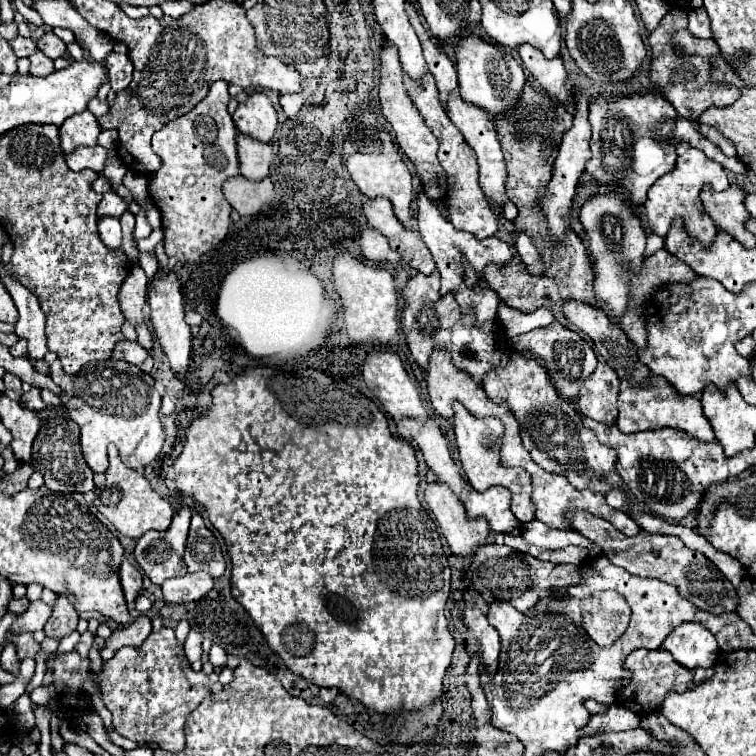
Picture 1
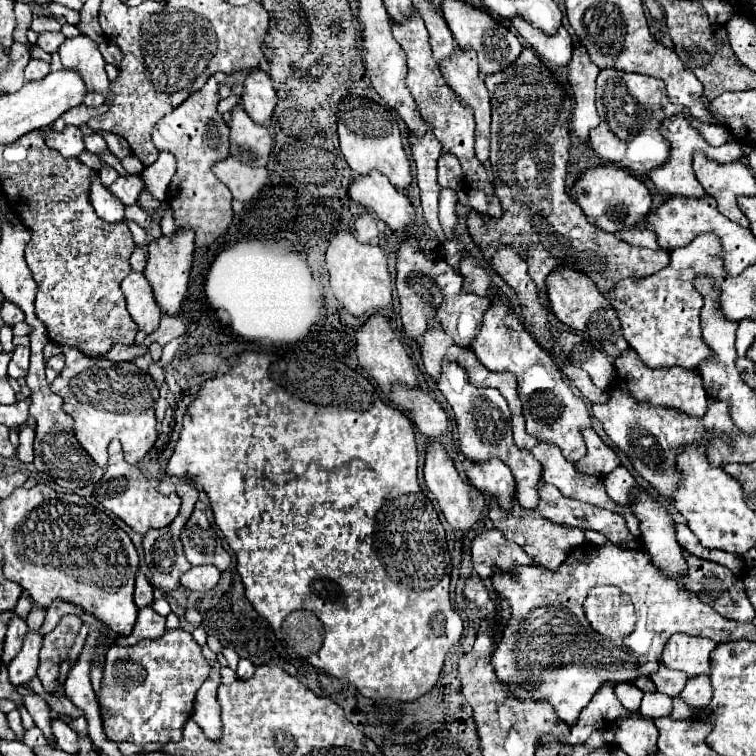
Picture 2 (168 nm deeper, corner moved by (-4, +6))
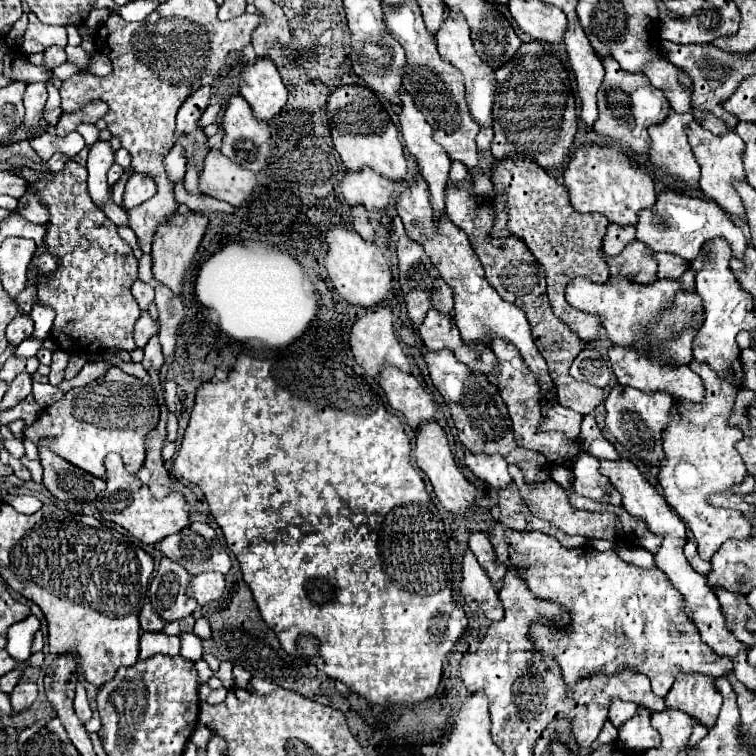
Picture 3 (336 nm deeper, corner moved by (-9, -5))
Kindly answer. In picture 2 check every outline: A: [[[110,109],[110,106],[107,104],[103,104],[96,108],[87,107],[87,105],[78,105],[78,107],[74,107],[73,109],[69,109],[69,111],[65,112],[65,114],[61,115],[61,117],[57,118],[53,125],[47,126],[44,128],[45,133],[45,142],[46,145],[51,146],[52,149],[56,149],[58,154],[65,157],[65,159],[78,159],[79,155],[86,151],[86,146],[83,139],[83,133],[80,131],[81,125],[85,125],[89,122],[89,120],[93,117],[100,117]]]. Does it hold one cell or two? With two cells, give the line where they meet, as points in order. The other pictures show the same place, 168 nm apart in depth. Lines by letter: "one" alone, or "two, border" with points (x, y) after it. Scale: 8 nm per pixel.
A: two, border (51, 128), (56, 131), (61, 131), (68, 125), (74, 125), (78, 128)

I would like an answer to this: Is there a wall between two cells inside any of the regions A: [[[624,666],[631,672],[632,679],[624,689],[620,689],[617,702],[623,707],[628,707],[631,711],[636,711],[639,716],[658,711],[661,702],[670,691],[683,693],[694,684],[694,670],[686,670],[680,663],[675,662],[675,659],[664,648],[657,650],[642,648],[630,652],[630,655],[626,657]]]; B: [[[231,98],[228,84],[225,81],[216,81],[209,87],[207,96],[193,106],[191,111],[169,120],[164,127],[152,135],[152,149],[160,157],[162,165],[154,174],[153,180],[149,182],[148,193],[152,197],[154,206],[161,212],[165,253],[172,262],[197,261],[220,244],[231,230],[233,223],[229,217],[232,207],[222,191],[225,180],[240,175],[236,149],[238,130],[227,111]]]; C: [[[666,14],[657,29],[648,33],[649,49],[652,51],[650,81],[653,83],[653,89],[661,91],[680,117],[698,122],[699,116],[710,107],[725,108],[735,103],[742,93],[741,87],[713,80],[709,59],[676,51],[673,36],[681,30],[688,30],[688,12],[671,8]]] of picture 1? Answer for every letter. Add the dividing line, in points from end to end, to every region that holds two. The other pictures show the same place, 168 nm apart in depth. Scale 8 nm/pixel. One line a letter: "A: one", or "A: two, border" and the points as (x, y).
A: one
B: one
C: one

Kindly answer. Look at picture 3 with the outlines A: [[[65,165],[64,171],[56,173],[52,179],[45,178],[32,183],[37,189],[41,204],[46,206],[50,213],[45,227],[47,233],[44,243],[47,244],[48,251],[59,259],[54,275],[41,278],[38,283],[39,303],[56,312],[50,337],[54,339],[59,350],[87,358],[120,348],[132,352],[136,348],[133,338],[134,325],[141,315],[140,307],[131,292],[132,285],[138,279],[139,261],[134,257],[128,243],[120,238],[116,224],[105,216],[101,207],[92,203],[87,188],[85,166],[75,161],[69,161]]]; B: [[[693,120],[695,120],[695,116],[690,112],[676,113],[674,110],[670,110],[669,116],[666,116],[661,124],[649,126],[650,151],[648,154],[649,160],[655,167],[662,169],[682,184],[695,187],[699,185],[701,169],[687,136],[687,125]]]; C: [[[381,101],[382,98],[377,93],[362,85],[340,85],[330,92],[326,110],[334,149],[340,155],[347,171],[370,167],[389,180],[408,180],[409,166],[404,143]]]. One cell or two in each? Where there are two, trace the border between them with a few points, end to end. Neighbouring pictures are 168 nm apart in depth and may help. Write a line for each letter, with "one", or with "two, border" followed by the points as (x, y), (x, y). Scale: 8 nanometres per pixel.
A: one
B: one
C: one

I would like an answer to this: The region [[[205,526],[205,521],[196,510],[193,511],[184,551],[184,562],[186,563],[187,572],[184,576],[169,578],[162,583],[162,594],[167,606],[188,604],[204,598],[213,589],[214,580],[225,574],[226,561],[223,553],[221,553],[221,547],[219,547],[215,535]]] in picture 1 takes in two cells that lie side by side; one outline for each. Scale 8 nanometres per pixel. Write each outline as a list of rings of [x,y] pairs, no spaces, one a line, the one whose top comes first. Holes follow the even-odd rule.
[[[193,511],[184,551],[184,562],[189,573],[205,571],[214,580],[225,574],[225,558],[215,535],[205,527],[205,521]]]
[[[200,571],[169,578],[162,583],[162,594],[167,606],[188,604],[204,598],[213,589],[214,577]]]

